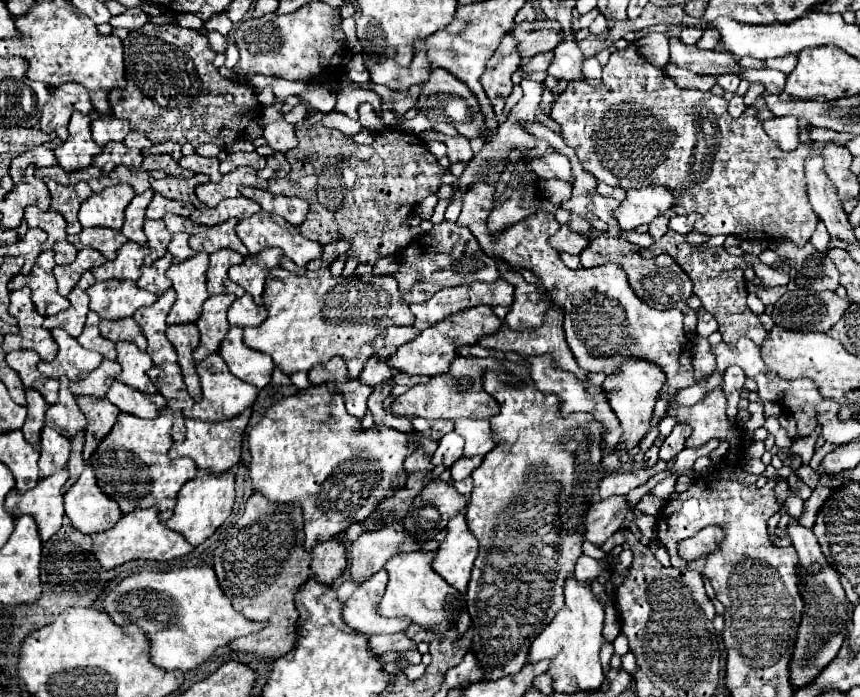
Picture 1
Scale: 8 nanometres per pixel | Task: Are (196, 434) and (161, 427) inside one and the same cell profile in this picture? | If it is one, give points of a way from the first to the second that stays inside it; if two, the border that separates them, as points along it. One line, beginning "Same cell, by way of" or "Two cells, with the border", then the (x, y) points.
Two cells, with the border (174, 443), (169, 450), (169, 458), (173, 460), (184, 457), (190, 458), (195, 462), (200, 471)

